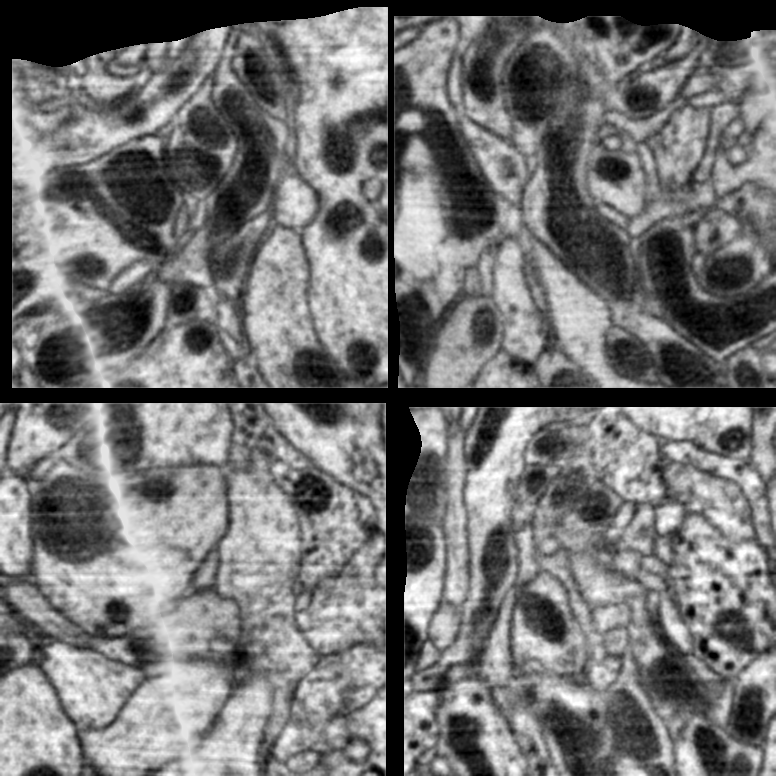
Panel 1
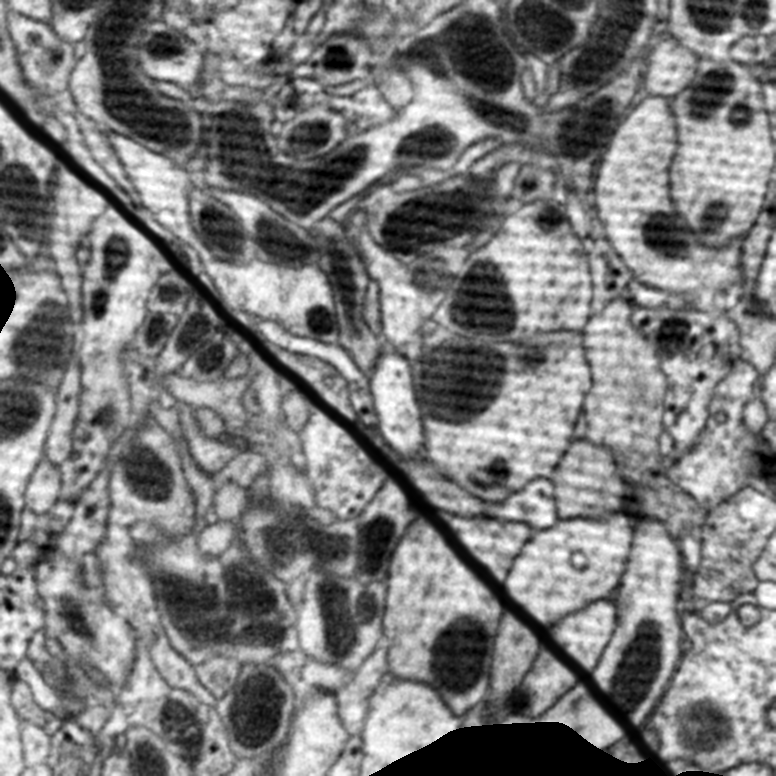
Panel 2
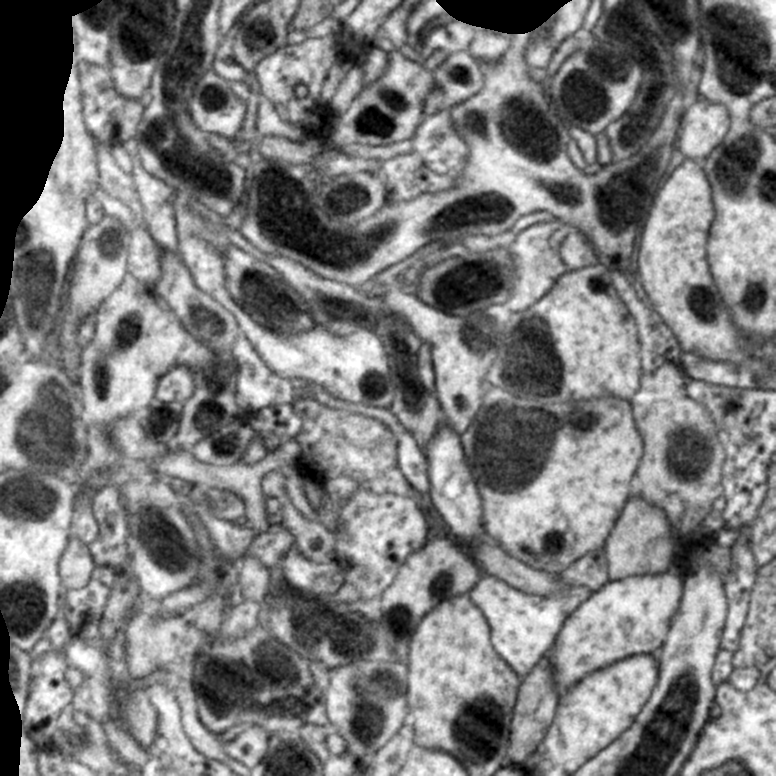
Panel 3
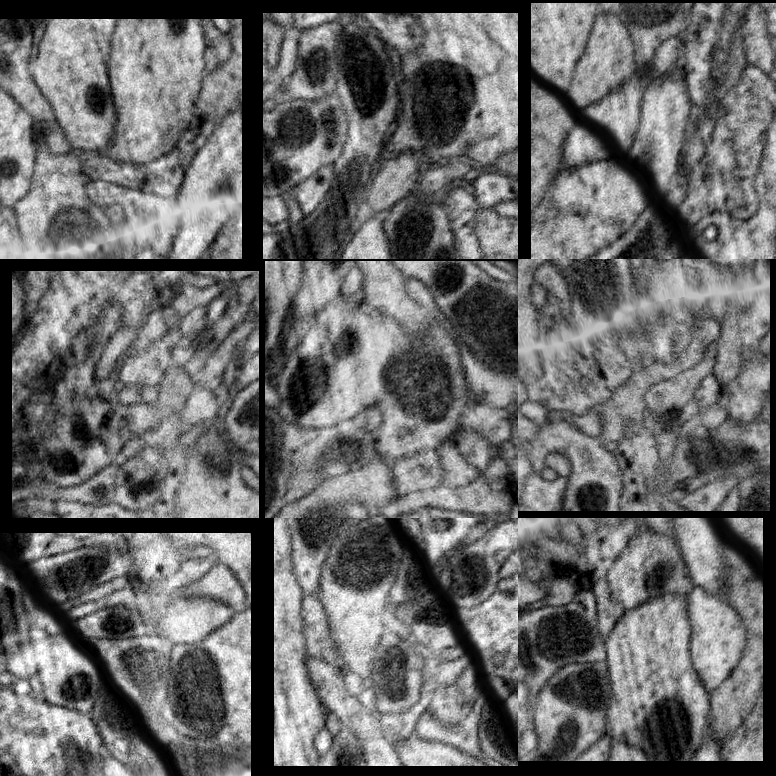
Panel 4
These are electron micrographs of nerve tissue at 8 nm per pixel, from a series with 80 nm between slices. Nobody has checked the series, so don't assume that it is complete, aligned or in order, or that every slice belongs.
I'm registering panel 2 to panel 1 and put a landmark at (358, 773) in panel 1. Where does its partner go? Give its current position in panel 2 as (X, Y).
(774, 617)

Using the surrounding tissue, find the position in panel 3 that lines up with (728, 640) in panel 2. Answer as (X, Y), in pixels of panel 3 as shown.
(755, 706)

